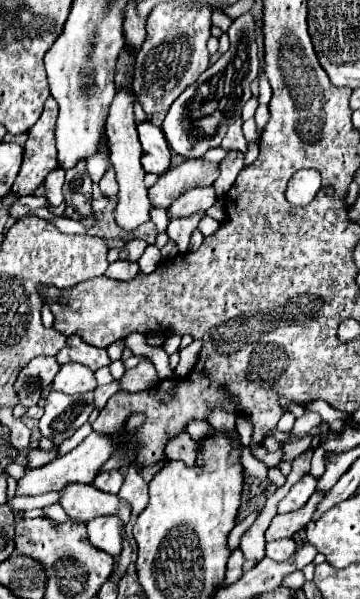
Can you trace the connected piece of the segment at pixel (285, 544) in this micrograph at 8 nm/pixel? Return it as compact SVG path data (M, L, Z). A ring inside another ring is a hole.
M278 539L272 543L266 543L266 557L274 561L286 561L294 553L294 539Z

